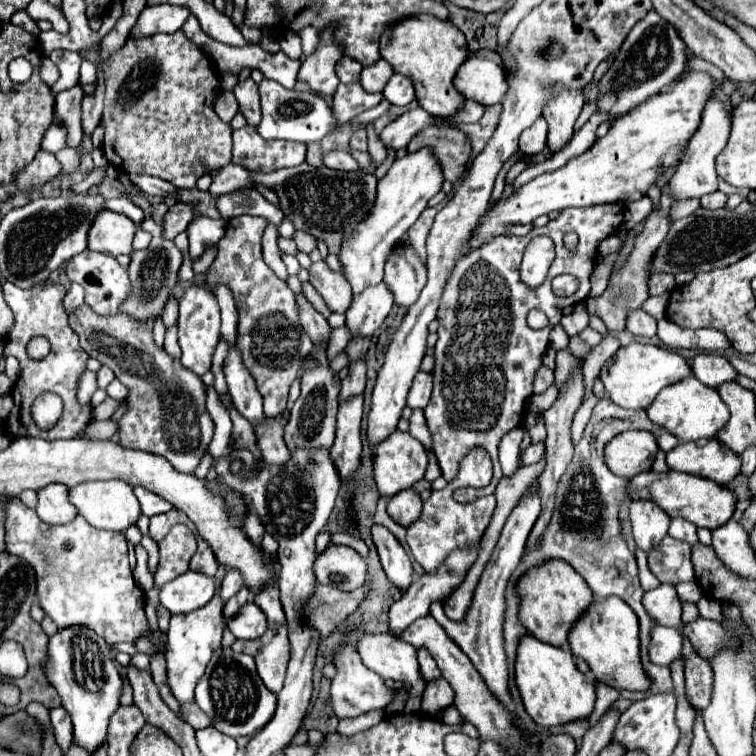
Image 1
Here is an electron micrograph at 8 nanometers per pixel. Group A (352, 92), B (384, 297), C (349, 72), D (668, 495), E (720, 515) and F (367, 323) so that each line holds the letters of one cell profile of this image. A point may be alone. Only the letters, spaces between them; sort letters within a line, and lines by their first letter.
A
B F
C
D E

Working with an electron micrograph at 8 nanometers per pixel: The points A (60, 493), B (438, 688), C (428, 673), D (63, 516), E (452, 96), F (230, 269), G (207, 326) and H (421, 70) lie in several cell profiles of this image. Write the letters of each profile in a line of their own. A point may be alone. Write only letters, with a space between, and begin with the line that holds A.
A D
B
C
E H
F
G

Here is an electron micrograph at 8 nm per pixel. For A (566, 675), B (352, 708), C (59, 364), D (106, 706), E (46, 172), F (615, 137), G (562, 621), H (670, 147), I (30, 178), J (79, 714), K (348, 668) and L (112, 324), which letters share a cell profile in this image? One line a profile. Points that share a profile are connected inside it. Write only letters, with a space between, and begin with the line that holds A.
A
B K
C
D J
E I
F H
G
L

